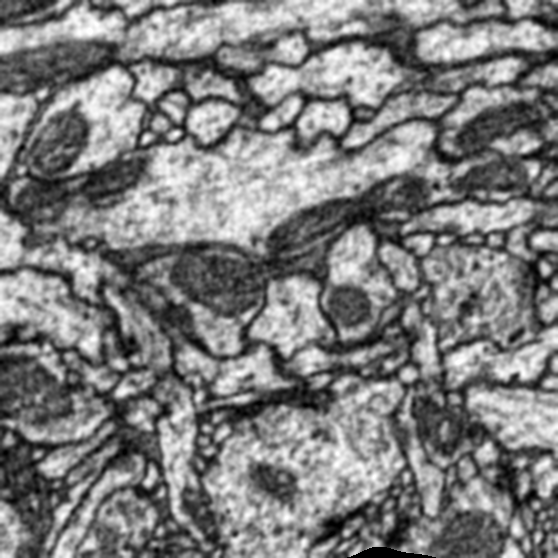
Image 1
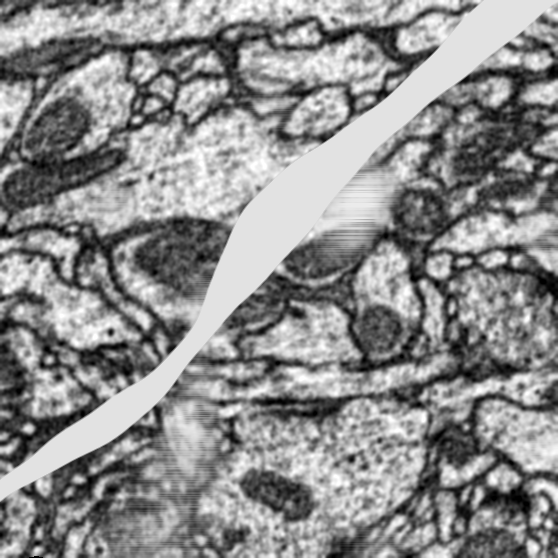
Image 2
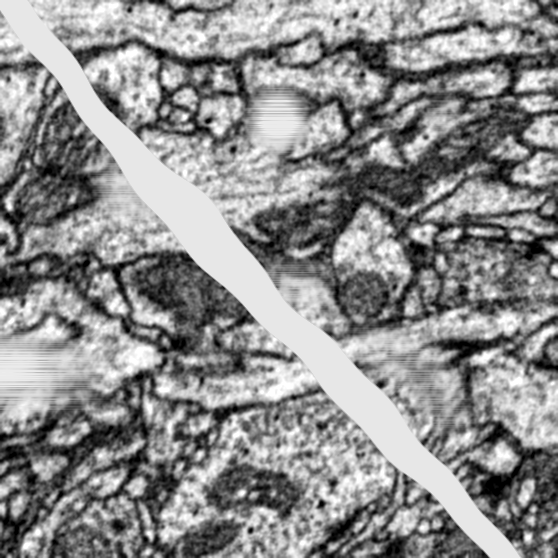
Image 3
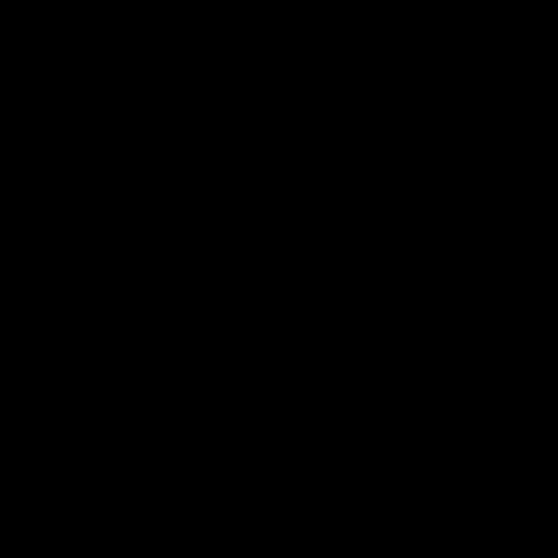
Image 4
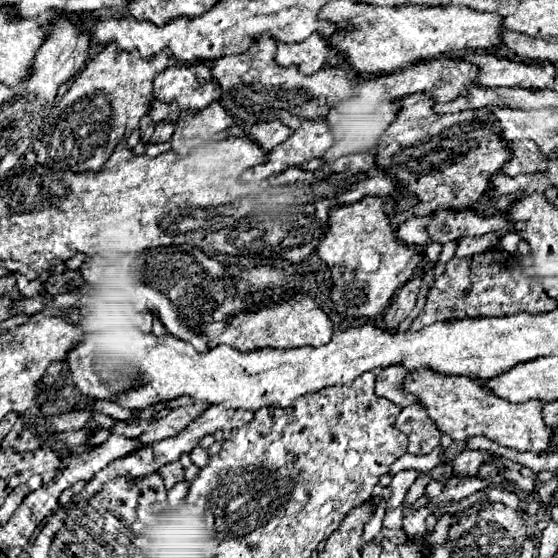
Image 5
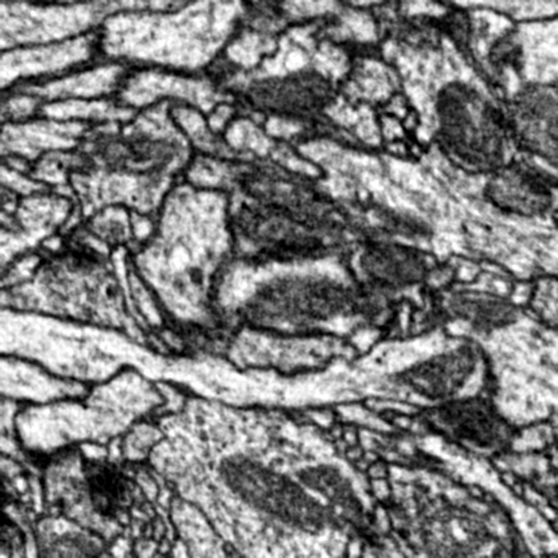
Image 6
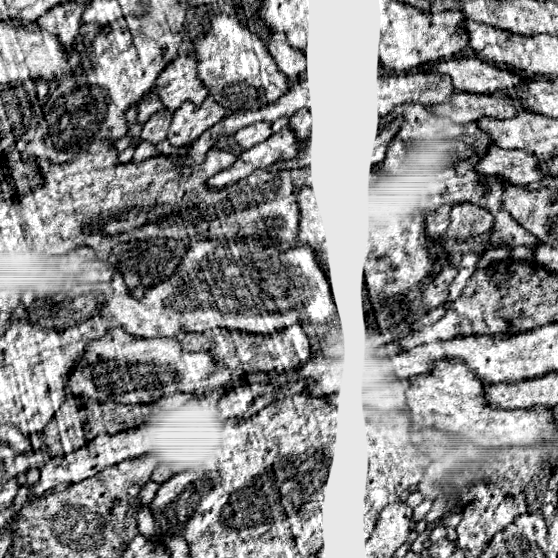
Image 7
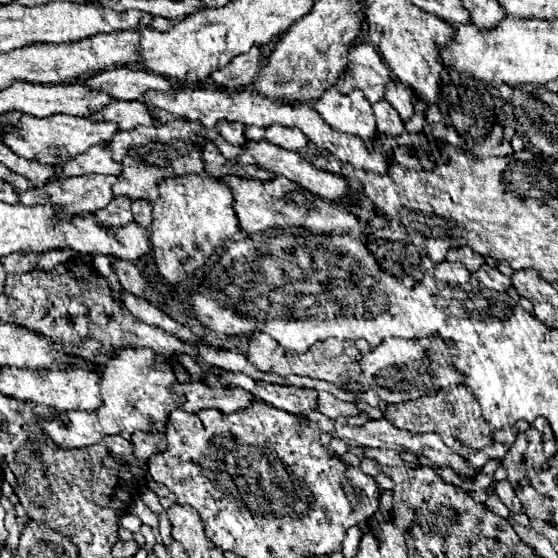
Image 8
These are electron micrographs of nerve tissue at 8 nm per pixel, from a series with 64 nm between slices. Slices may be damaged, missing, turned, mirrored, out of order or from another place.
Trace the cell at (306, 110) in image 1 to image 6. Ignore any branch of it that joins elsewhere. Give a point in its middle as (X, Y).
(241, 135)

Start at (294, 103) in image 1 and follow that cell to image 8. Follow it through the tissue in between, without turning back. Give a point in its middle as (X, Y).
(279, 136)

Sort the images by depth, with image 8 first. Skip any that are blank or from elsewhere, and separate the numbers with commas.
8, 7, 6, 5, 3, 2, 1

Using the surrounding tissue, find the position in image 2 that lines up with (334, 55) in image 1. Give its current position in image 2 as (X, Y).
(345, 45)

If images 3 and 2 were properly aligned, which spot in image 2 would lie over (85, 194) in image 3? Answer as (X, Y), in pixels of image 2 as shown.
(77, 173)

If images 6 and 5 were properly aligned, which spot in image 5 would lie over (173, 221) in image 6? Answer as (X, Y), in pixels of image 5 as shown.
(378, 224)

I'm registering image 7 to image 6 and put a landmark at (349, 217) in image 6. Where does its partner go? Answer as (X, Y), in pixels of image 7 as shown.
(189, 216)

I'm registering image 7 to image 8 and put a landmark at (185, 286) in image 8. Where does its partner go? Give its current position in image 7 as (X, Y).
(385, 287)

